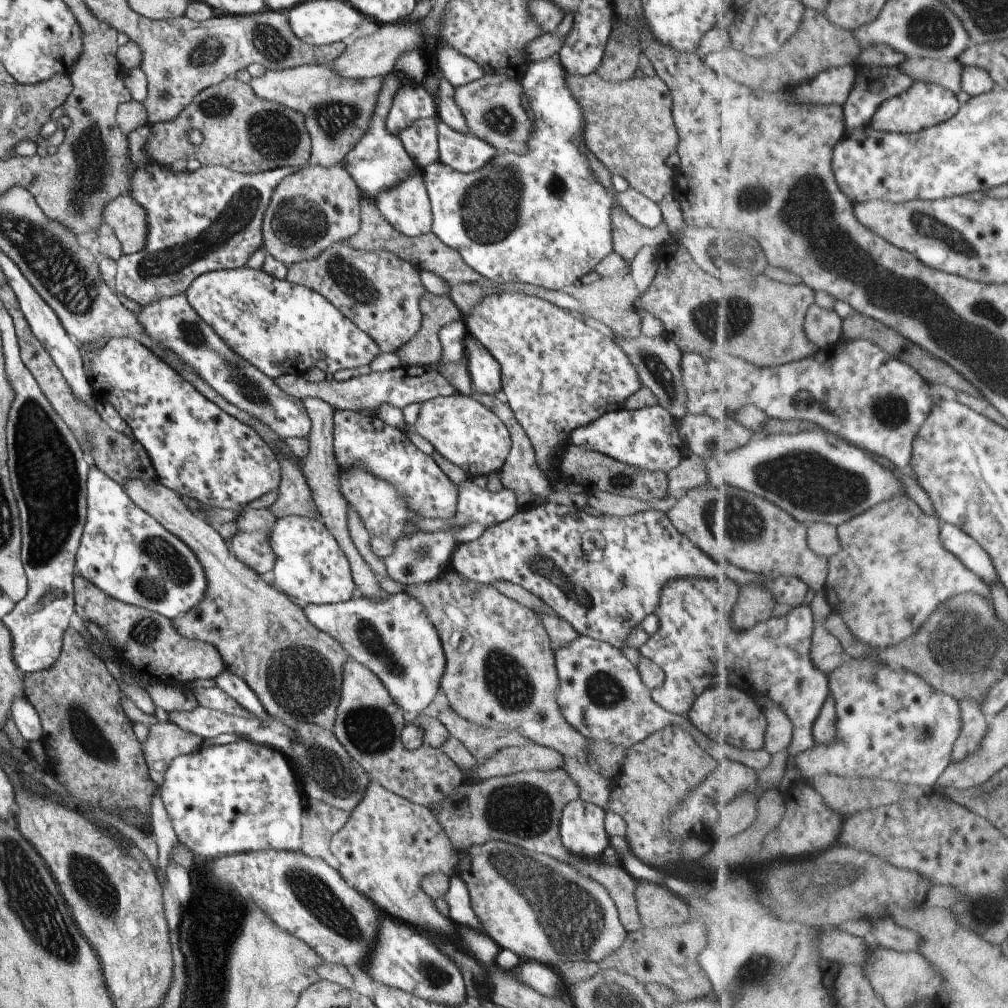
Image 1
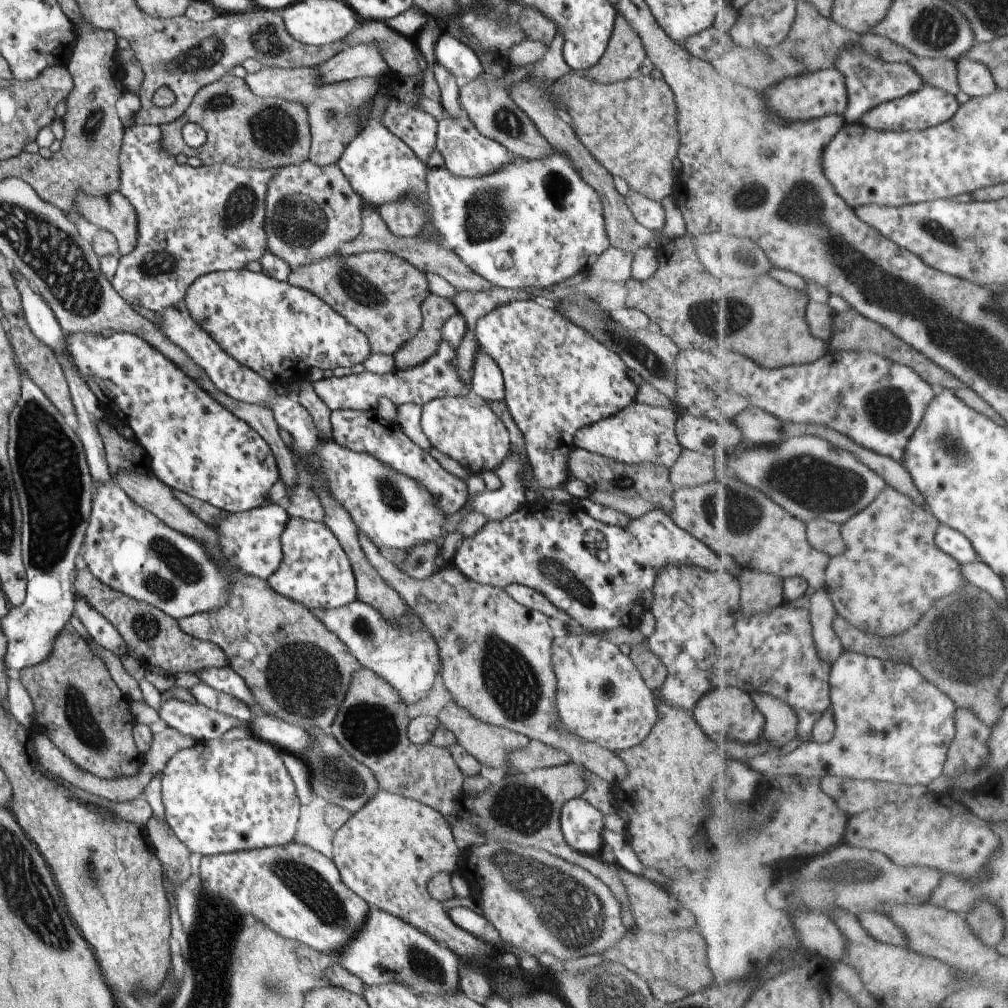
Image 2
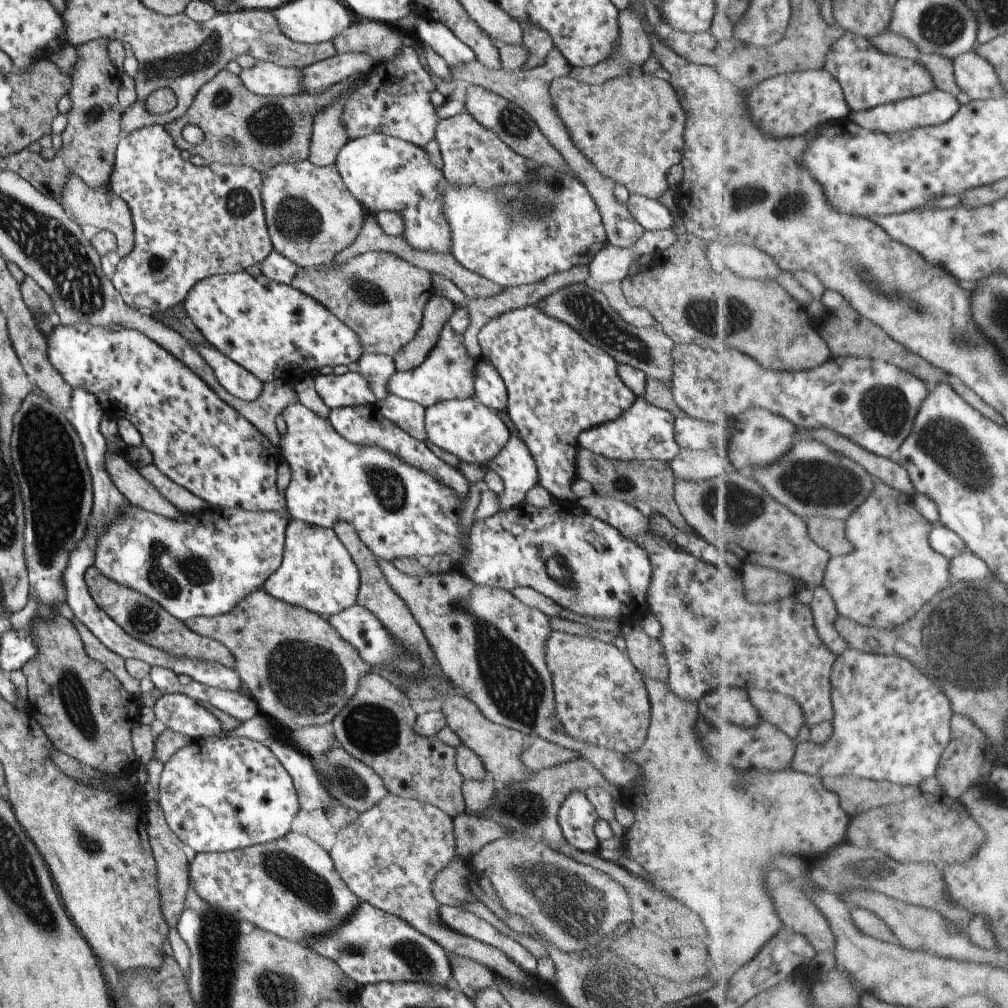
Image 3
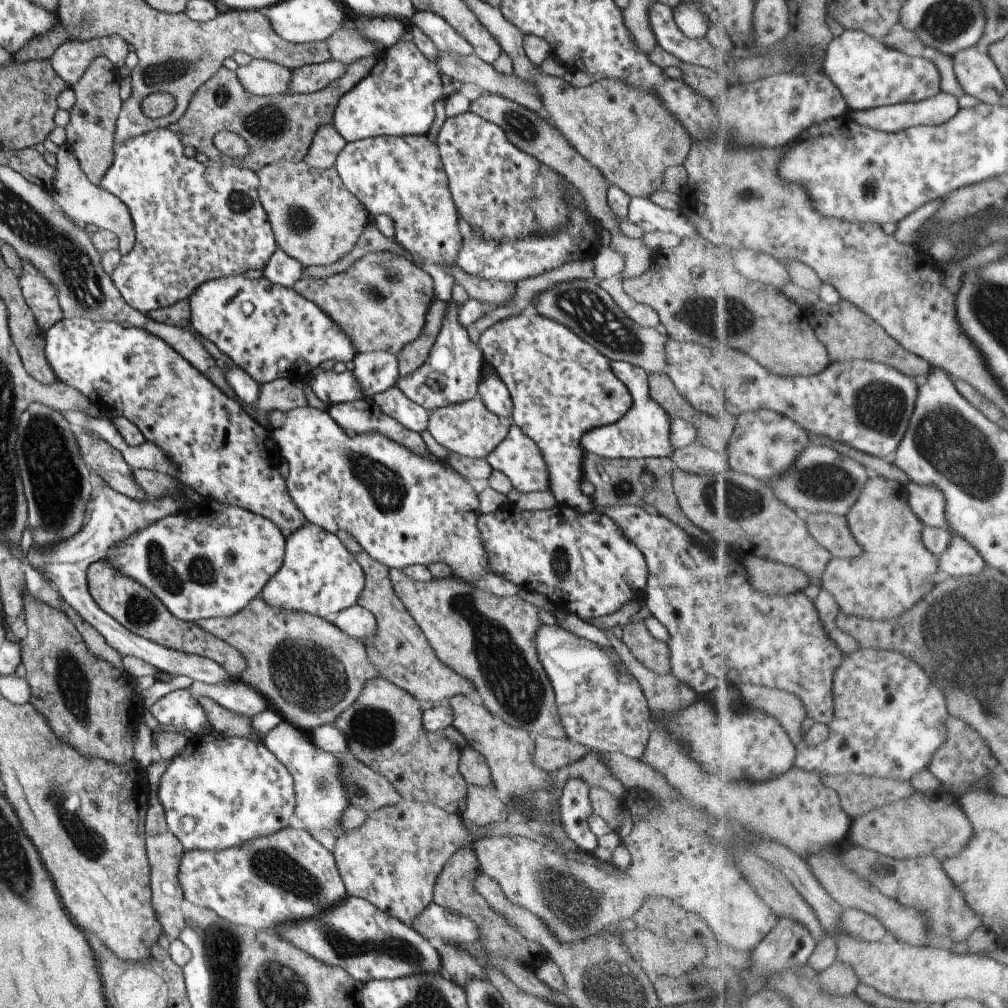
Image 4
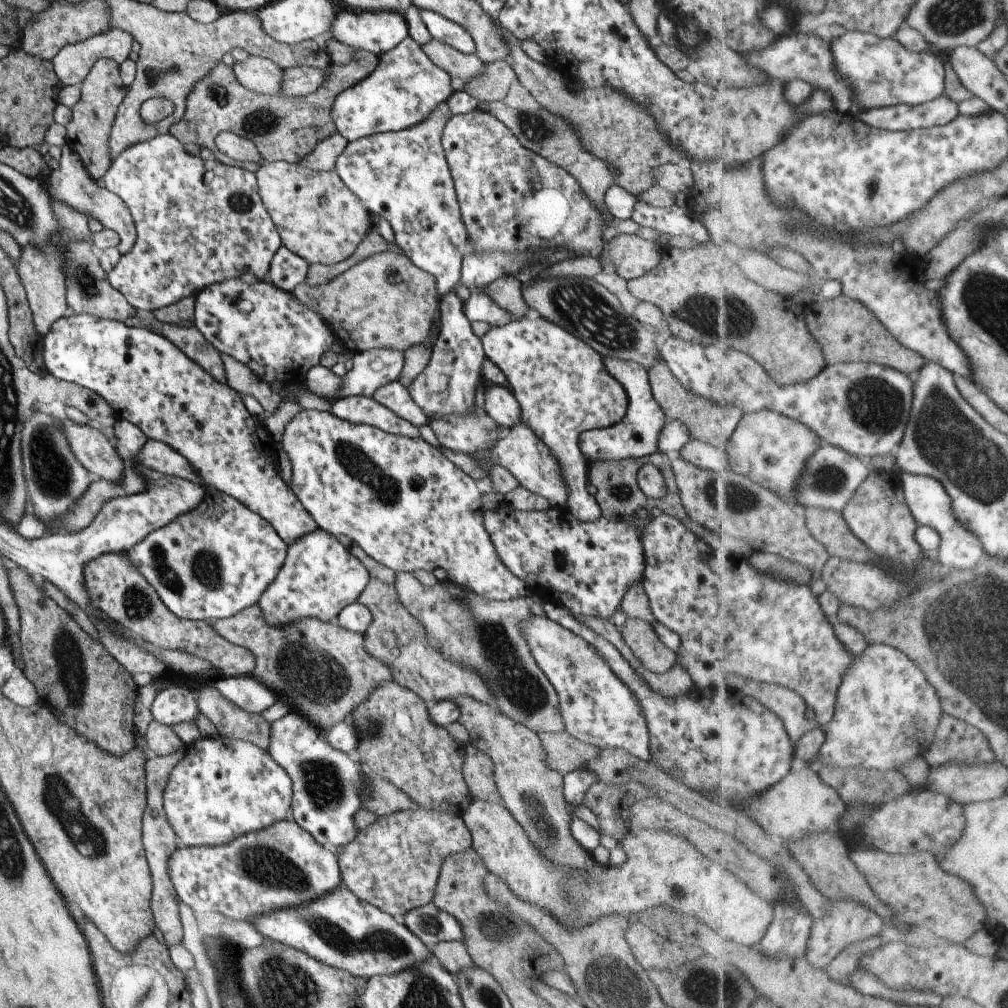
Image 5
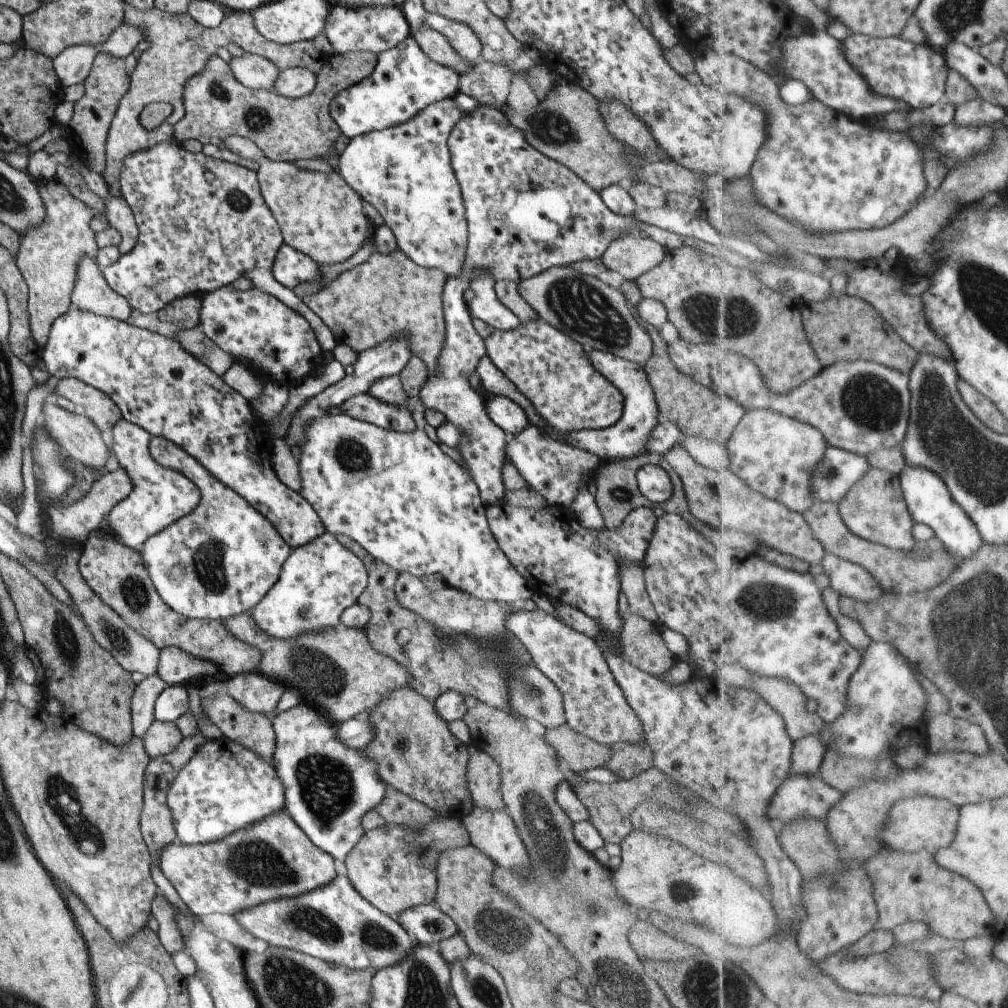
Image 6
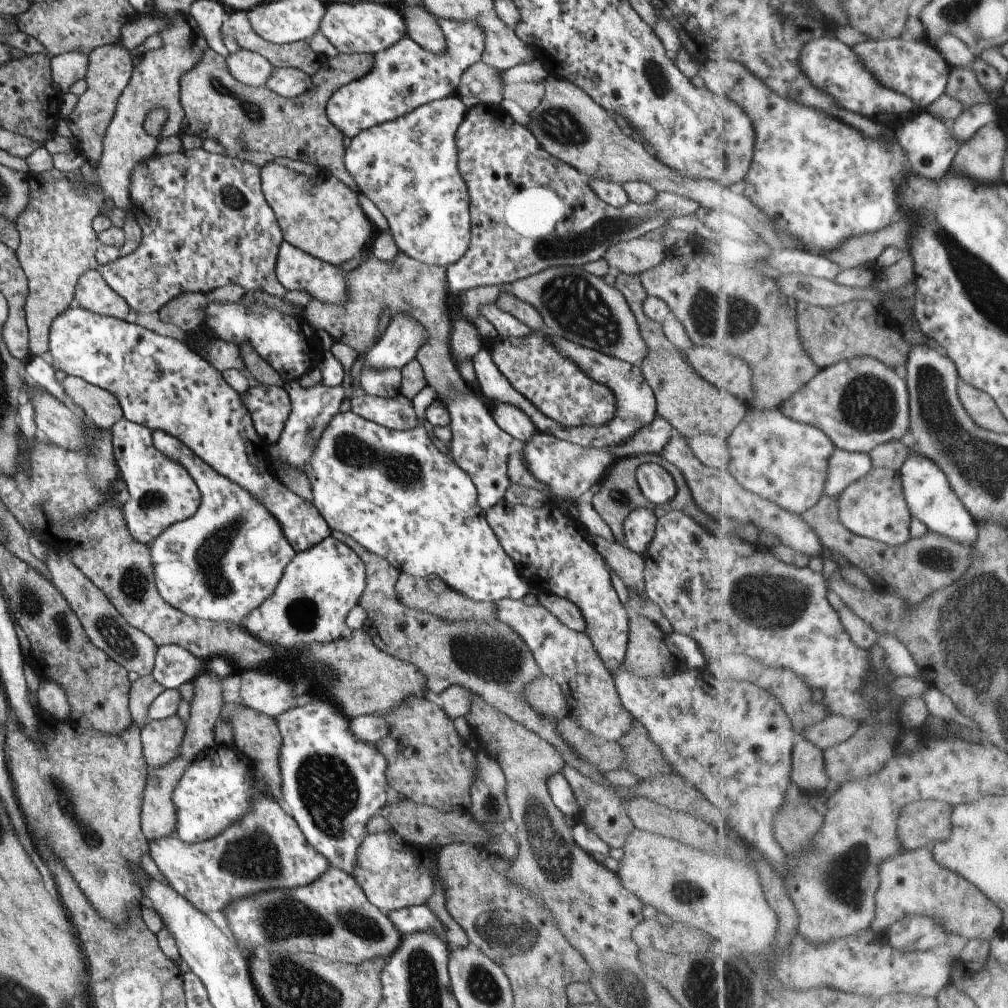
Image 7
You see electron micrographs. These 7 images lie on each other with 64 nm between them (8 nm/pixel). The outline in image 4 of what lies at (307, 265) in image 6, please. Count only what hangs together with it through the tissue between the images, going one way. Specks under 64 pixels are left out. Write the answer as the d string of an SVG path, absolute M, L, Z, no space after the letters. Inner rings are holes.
M275 249L263 266L262 276L274 285L291 288L297 280L301 280L305 268L294 258L289 258L283 250Z

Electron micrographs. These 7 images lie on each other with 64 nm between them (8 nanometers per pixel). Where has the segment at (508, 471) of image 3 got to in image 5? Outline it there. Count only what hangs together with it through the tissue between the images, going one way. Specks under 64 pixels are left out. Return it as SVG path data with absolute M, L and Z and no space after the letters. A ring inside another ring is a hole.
M525 424L509 428L509 432L495 442L488 456L495 466L503 466L505 470L509 470L509 474L517 480L519 487L542 496L551 507L566 506L567 486L559 476L559 466L551 452L547 450L547 446L543 446L543 442Z

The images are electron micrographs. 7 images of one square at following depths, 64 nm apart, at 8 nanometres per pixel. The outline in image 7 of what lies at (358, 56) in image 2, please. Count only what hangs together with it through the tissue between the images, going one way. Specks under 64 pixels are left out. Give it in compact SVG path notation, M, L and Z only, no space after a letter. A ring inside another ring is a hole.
M273 68L265 87L283 98L296 98L312 86L311 77L296 68Z

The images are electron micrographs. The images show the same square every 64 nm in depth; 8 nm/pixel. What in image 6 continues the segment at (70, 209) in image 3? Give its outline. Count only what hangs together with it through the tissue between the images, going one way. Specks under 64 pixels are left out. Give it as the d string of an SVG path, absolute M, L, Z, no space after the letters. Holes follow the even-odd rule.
M107 194L103 198L103 215L109 227L115 228L121 236L121 242L116 246L120 254L128 253L137 242L138 228L133 218L133 212L123 197L115 198Z

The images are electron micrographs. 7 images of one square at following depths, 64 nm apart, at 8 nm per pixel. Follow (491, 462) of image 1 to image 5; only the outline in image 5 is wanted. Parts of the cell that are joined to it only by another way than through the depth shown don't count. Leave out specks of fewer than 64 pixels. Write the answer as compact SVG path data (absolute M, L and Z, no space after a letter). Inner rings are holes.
M483 381L477 382L477 392L475 391L475 404L471 408L471 412L467 414L453 414L453 416L434 416L431 422L427 422L427 426L431 428L431 432L437 438L441 446L445 446L453 452L461 452L461 454L469 454L473 458L487 458L489 448L500 439L499 426L483 412L483 396L485 396L485 388Z

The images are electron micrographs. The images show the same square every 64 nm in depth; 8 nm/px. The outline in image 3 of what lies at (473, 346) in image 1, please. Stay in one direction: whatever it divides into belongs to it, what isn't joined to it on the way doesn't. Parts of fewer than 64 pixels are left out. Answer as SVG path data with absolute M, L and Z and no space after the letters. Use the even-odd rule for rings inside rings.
M444 325L439 334L435 347L428 353L424 362L416 368L406 372L395 372L385 384L385 389L389 395L394 395L402 400L418 403L423 409L434 403L448 399L467 399L473 394L485 407L499 412L506 407L506 391L504 383L501 381L496 369L482 357L471 359L463 349L459 335L453 335L451 330ZM331 372L319 373L314 380L314 390L327 409L340 407L369 407L375 403L368 381L358 373L345 372L335 376Z

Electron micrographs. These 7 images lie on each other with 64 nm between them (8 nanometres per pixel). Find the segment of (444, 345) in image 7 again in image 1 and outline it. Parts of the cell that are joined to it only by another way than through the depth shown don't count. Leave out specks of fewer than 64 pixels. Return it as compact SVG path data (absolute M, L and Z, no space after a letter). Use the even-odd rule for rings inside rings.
M345 242L334 243L324 249L316 258L294 263L286 268L285 279L295 285L302 285L327 300L338 312L377 344L380 353L393 353L408 342L420 328L422 317L418 301L424 294L418 270L411 264L397 258L388 251L361 251L348 248Z

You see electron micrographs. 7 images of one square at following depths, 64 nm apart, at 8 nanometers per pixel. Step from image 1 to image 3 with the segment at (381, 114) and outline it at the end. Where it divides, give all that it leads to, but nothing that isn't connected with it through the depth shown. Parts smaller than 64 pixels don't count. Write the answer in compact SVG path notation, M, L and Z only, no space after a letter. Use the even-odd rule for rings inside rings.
M383 132L370 133L349 139L339 150L333 167L366 212L394 211L402 217L405 231L401 237L412 248L449 253L449 230L441 217L436 194L436 184L443 174L429 164L424 149Z

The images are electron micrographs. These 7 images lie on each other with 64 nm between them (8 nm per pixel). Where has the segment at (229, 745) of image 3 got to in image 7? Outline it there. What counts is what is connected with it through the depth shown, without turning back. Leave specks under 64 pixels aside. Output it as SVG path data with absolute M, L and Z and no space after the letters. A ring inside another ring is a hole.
M212 743L185 767L181 780L171 792L177 838L189 845L213 838L233 822L241 820L251 806L251 796L257 794L271 796L265 780L254 771L247 756L241 754L235 745Z

